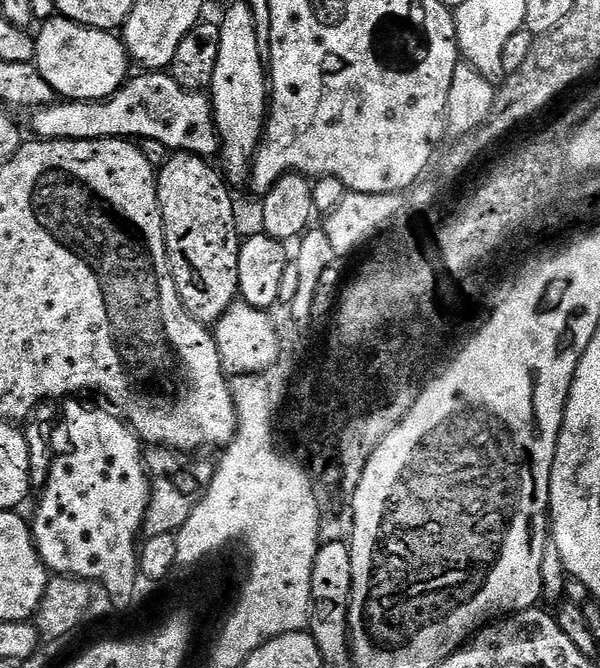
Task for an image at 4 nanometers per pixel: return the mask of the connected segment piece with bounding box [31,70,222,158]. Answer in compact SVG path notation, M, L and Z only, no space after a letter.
M148 70L145 76L133 75L111 97L104 100L68 100L53 102L47 108L38 108L31 113L32 128L42 140L123 140L135 138L143 142L156 139L176 154L191 154L212 158L222 148L220 132L216 129L216 115L212 112L212 101L204 92L191 92L178 86L175 78L164 70Z

